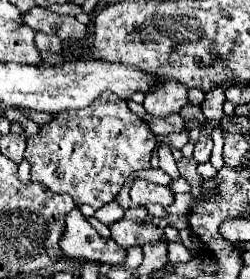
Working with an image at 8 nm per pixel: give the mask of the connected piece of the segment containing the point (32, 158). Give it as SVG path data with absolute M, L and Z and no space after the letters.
M101 94L91 106L83 110L59 112L55 120L45 124L35 138L27 138L25 160L29 160L31 164L33 182L41 182L57 194L69 194L75 200L75 204L89 204L95 210L99 210L119 194L121 186L125 184L125 180L129 180L129 176L135 170L149 168L149 158L155 146L155 134L139 116L135 116L127 108L125 100L117 98L115 94Z

